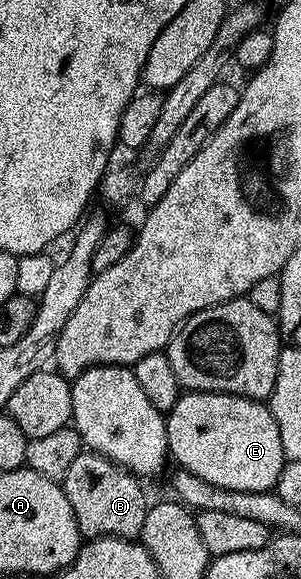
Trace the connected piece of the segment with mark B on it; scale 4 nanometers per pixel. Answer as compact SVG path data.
M84 450L73 460L60 483L84 538L118 536L121 540L138 540L141 537L148 499L142 489L143 481L134 473L118 467L98 452Z

